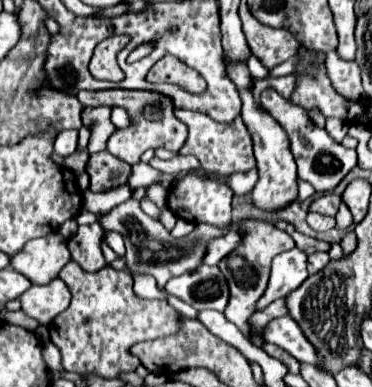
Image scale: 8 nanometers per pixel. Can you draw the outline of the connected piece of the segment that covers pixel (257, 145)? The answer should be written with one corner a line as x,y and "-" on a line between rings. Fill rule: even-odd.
226,62
226,70
230,80
238,86
240,90
240,98
242,98
242,118
248,126
248,130
252,132
254,138
254,156
258,162
258,184
254,186
250,198
254,202
256,208
264,210
264,212
276,212
286,208
288,204
296,202
298,198
298,176
296,176
296,164
294,164
294,156
290,152
290,144
288,144
288,136
286,132
280,128
280,124
262,108
258,108
252,100
252,88
250,88
250,72
246,64
228,64

